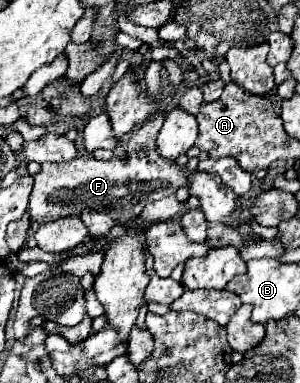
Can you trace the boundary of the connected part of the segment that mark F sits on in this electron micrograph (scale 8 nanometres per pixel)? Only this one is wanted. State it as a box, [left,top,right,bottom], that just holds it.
[28,107,188,225]

